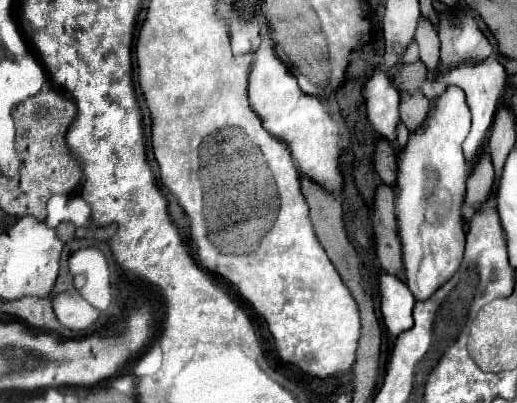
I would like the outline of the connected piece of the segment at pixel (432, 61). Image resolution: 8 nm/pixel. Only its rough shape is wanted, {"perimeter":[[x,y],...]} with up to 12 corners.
{"perimeter":[[419,17],[415,39],[429,71],[439,65],[439,37],[433,23]]}

